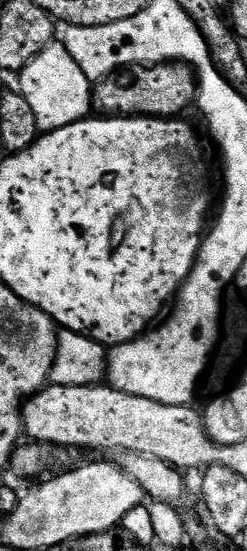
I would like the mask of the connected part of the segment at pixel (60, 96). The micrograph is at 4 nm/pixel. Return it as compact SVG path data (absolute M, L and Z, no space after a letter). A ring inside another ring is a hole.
M53 43L34 57L18 74L18 92L25 95L29 108L37 118L40 134L52 133L61 127L84 120L93 109L93 82L77 67L73 55L61 43Z

